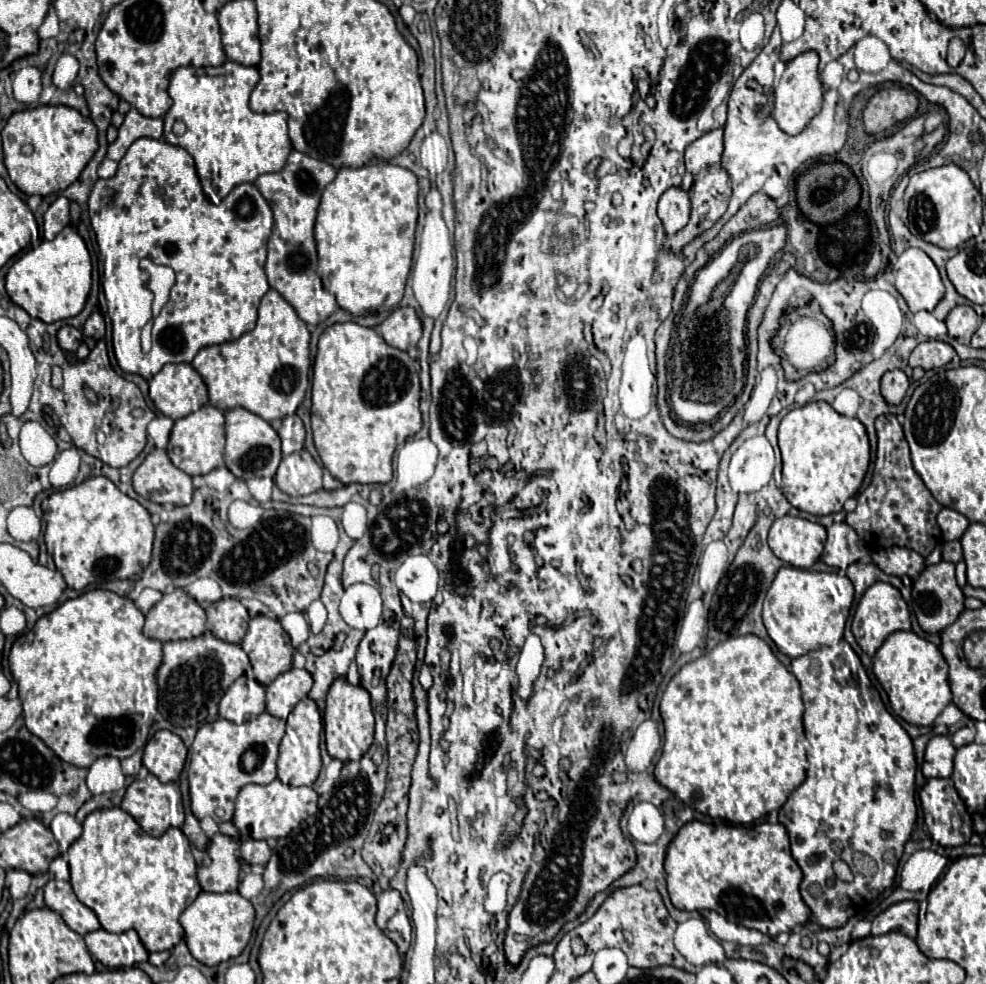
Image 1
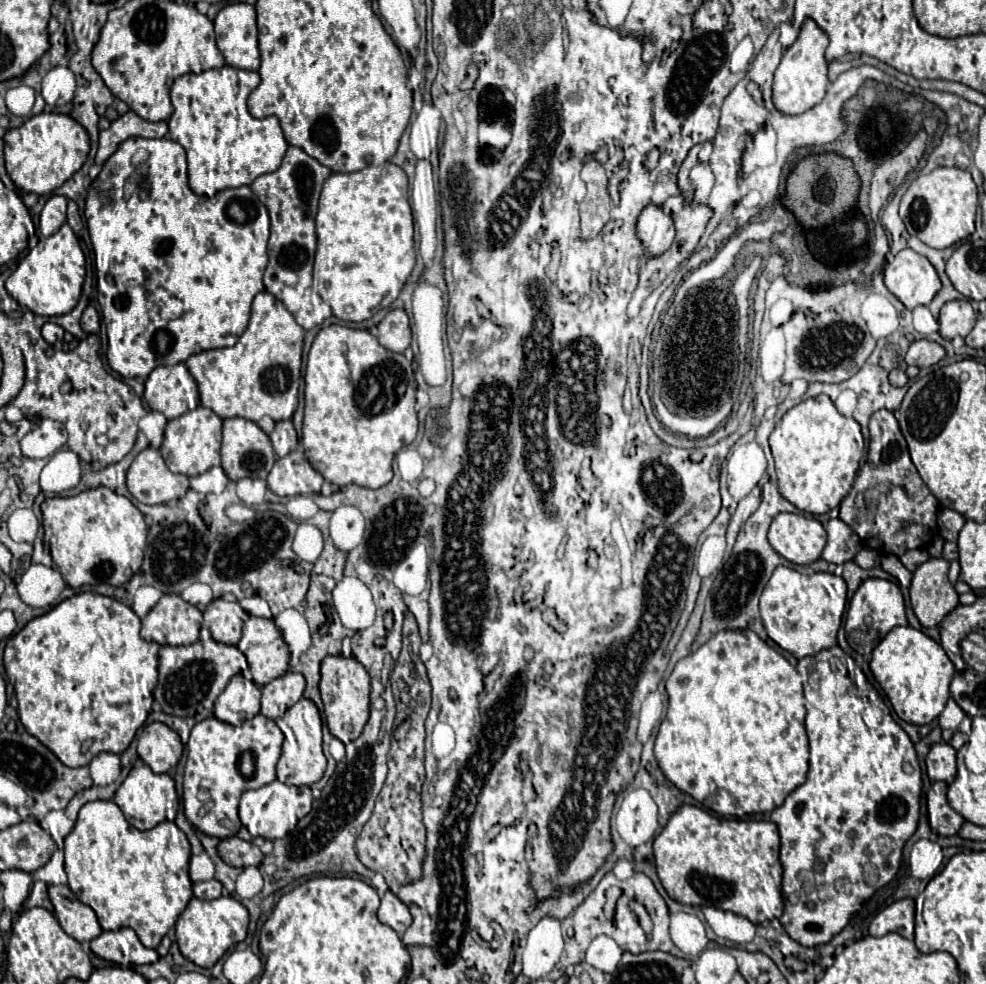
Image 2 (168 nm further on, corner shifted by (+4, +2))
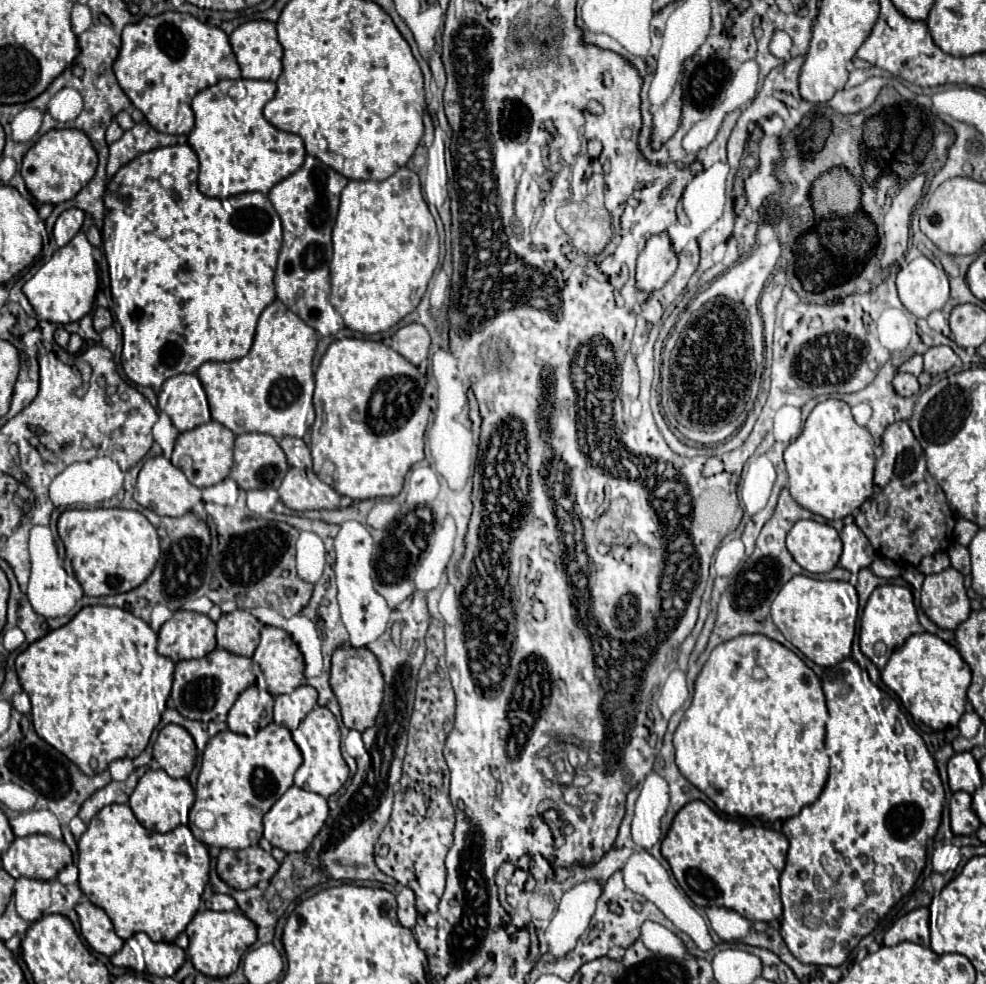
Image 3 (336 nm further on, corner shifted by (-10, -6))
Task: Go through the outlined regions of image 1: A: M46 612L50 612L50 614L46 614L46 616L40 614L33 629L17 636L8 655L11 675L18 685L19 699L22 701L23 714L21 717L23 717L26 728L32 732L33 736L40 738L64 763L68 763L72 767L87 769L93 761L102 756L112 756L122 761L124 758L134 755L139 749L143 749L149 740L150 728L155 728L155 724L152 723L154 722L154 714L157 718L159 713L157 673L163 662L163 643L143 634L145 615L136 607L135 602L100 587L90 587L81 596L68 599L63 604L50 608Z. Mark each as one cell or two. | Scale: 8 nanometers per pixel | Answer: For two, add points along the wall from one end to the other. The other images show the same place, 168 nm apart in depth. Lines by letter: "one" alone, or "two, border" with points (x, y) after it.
A: one

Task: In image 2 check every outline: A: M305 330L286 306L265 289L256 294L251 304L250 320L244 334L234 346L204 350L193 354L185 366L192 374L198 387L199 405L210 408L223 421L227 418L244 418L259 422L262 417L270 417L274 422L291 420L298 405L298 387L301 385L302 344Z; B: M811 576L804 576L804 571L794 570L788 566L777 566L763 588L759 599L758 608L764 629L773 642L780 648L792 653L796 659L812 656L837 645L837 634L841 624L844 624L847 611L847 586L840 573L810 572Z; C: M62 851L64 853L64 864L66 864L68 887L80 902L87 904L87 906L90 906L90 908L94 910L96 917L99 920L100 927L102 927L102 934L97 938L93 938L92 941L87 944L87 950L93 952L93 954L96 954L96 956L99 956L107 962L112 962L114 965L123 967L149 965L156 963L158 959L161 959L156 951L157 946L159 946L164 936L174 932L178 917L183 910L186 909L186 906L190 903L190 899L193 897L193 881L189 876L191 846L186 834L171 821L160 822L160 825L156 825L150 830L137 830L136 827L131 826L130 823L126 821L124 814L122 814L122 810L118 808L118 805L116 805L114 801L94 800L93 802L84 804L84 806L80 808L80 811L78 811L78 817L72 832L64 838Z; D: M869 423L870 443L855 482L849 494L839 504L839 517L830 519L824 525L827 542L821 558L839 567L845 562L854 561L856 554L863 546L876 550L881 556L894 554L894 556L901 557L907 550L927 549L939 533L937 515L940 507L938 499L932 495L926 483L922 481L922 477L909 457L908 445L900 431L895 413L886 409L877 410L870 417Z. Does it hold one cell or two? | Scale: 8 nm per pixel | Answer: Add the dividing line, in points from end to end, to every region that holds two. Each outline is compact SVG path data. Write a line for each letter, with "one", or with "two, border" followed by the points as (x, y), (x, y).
A: one
B: one
C: two, border (102, 931), (114, 930), (124, 926), (130, 927), (144, 945), (155, 949)
D: two, border (839, 516), (853, 529), (864, 545)

